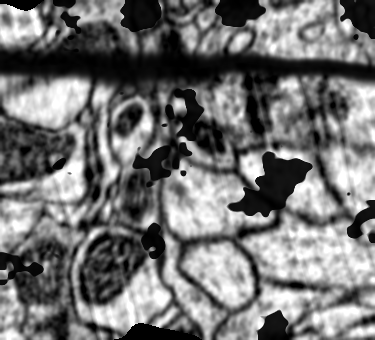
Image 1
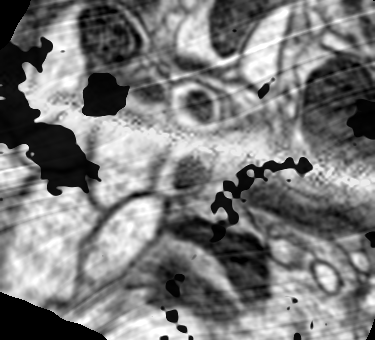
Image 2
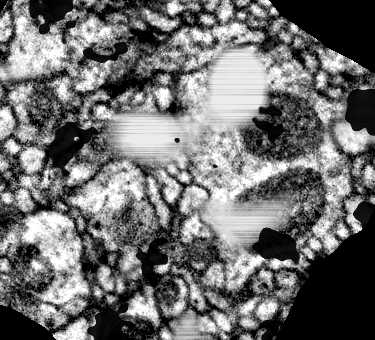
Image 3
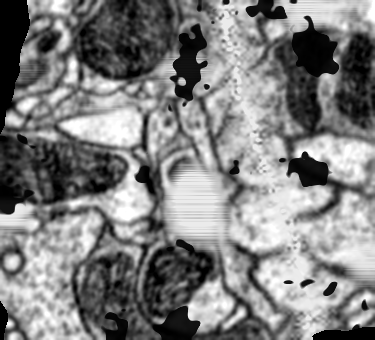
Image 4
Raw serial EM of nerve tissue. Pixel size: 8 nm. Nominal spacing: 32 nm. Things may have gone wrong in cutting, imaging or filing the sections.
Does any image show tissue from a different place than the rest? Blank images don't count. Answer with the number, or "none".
3

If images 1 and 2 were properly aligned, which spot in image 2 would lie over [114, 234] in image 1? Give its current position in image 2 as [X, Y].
[132, 56]

